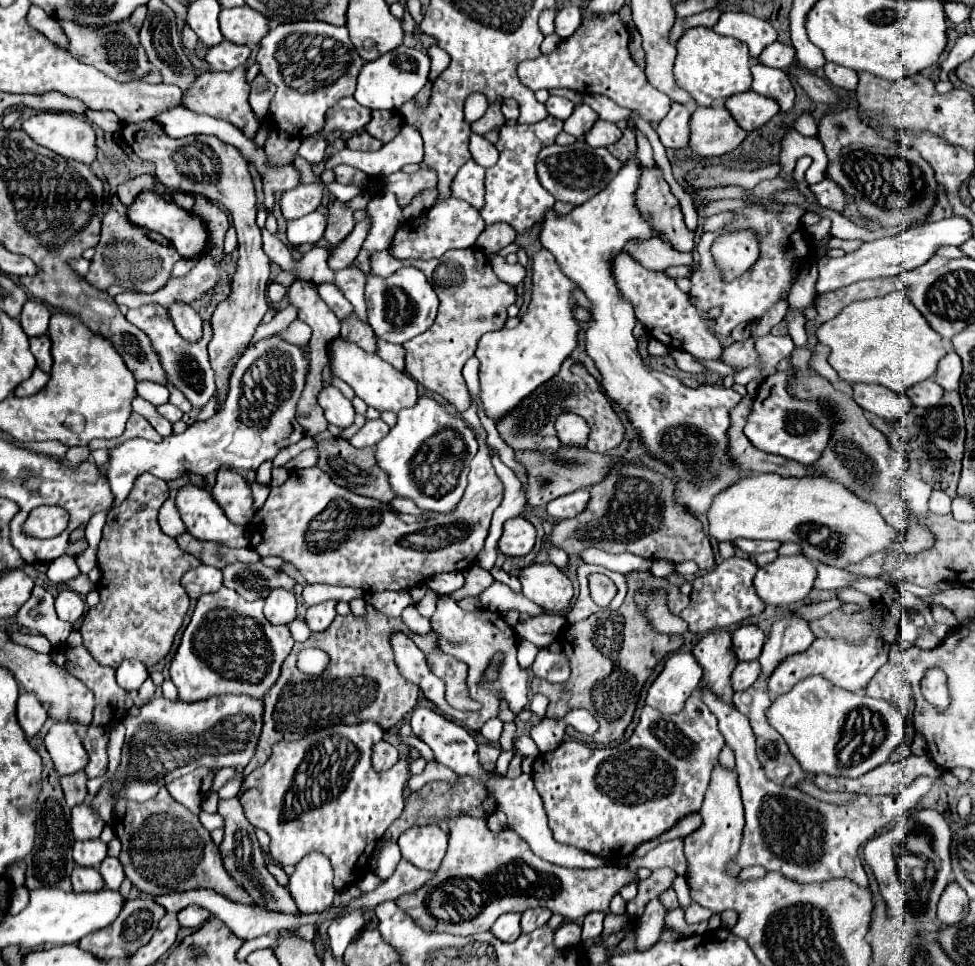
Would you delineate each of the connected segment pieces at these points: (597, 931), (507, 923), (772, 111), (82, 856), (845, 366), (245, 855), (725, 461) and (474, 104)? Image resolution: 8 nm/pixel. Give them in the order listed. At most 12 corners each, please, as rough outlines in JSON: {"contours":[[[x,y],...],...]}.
{"contours":[[[591,912],[583,922],[583,938],[597,938],[603,930],[603,912]],[[501,914],[491,932],[501,942],[521,934],[521,914]],[[753,90],[727,98],[725,108],[745,132],[779,112],[777,102]],[[97,840],[75,842],[73,860],[97,868],[107,856],[107,844]],[[901,292],[817,328],[841,380],[905,394],[941,336]],[[219,800],[227,872],[267,910],[297,914],[237,800]],[[633,158],[539,240],[593,304],[585,346],[675,504],[707,514],[749,472],[741,396],[645,366],[609,262],[653,230]],[[483,94],[465,100],[465,122],[473,124],[485,114],[489,104]]]}

